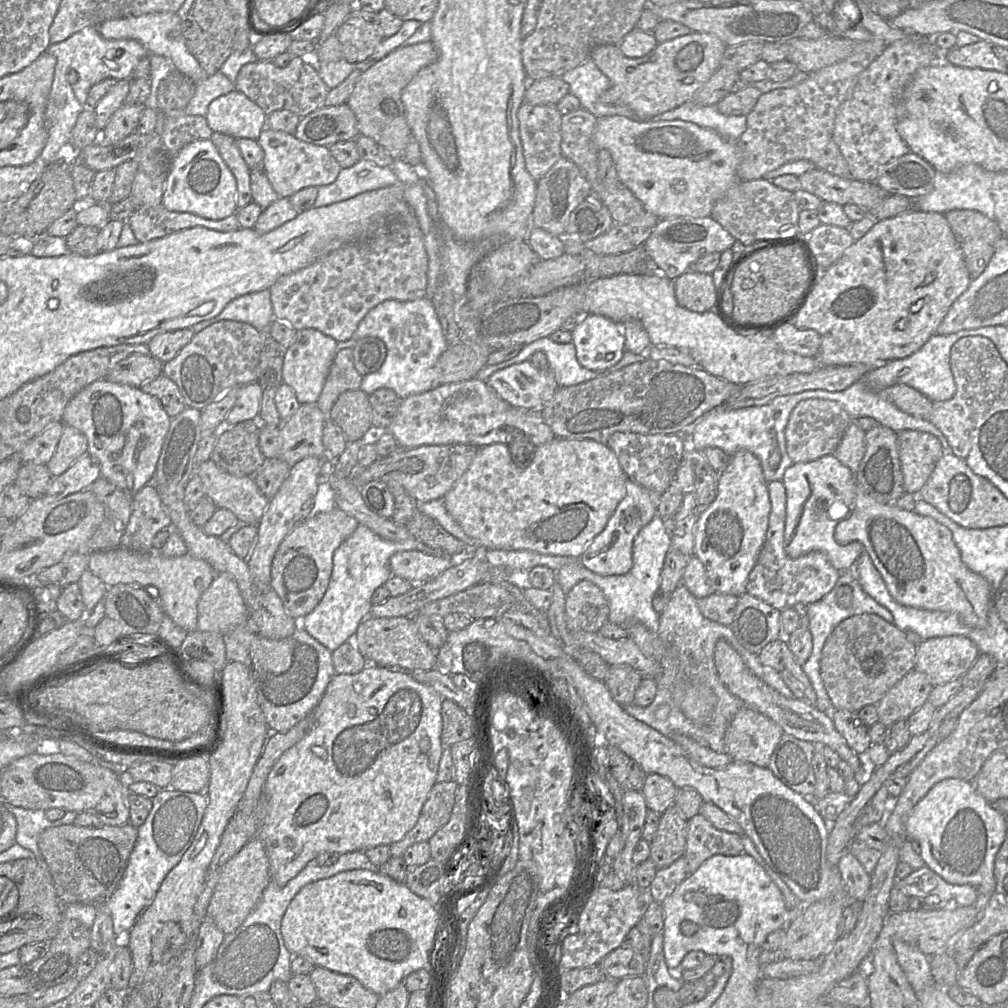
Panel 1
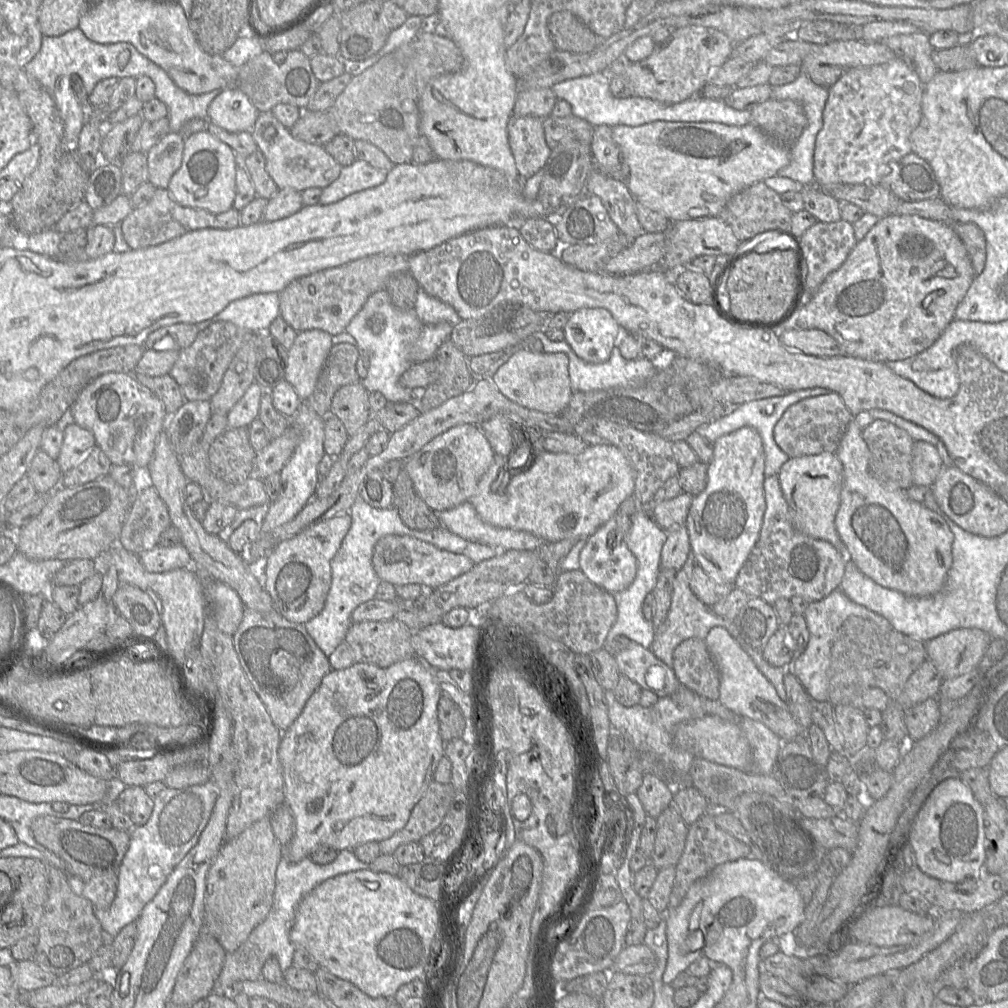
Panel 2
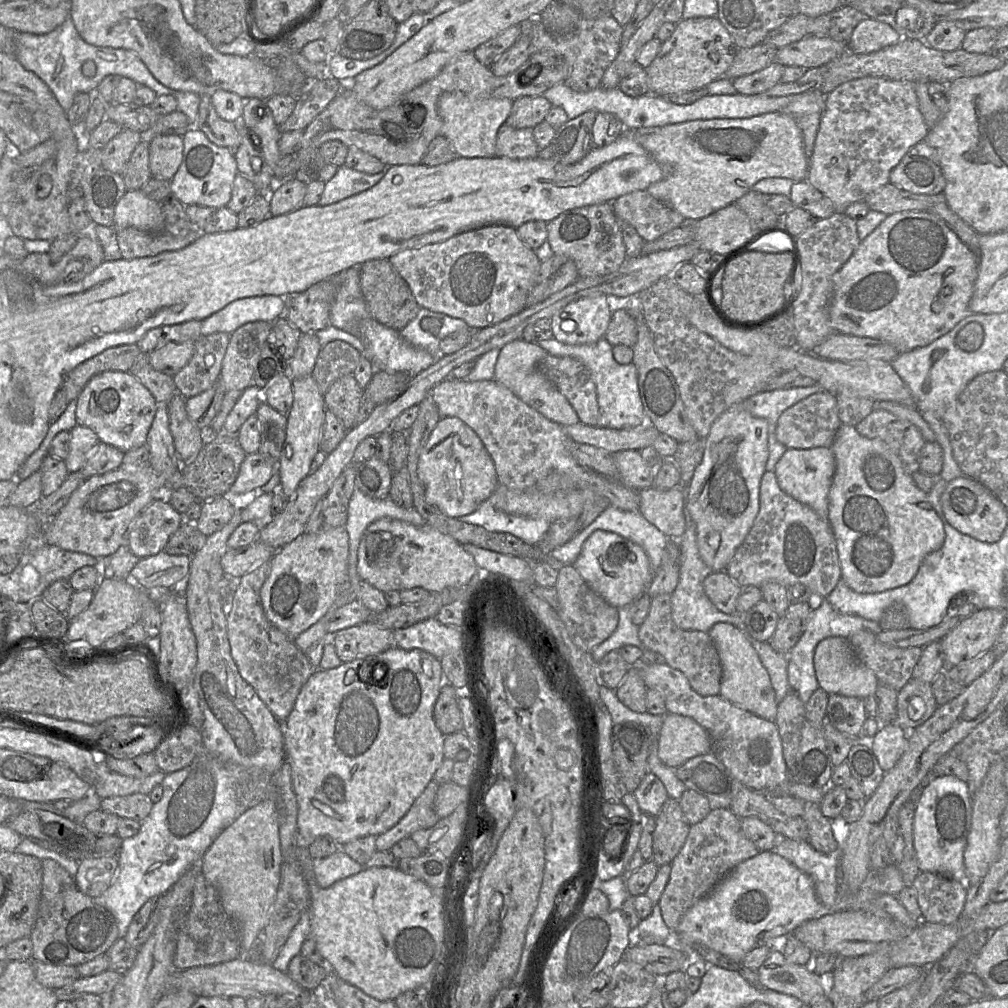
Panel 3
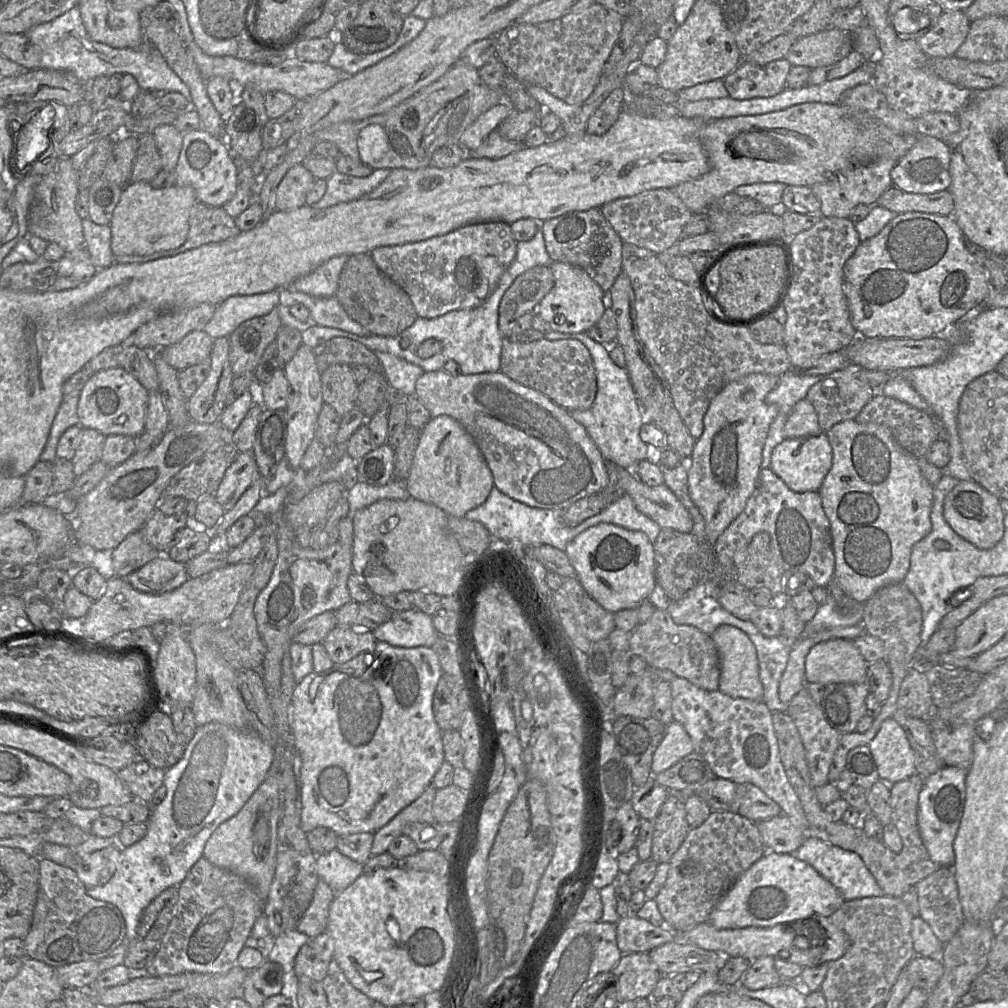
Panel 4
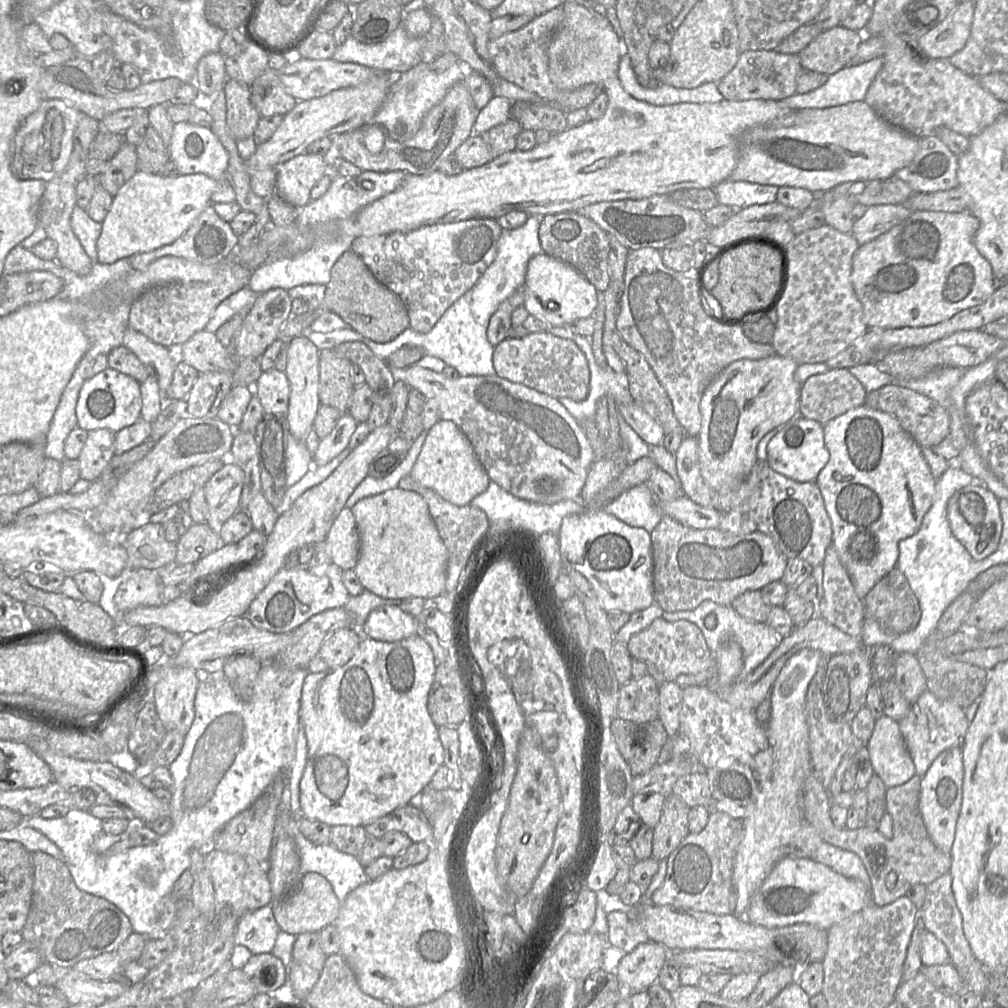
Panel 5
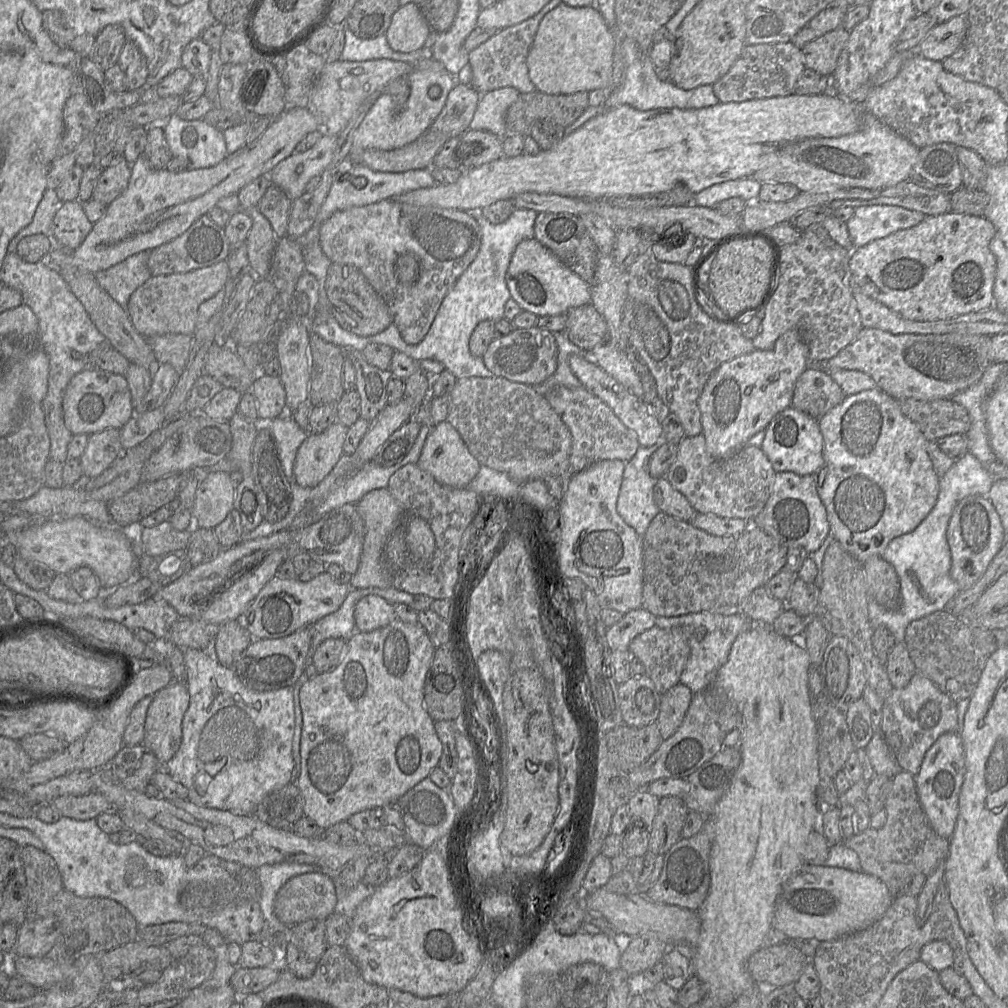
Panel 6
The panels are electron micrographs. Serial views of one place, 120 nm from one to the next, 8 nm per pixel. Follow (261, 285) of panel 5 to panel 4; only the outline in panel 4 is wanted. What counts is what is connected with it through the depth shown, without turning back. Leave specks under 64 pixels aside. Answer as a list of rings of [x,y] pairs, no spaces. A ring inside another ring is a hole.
[[[342,254],[332,257],[287,288],[315,297],[334,297],[341,271],[350,256]]]

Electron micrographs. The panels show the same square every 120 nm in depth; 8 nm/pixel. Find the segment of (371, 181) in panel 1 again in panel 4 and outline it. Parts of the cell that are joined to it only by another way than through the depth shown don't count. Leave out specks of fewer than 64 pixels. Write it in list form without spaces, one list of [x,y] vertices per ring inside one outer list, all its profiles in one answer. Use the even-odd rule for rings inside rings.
[[[377,169],[367,177],[355,177],[335,172],[327,180],[325,195],[312,207],[325,209],[359,199],[377,188],[389,173],[389,169]]]

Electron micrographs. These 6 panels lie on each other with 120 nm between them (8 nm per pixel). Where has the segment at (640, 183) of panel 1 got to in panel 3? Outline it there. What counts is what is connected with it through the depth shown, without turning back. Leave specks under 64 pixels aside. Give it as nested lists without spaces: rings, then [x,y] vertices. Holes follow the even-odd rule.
[[[776,111],[764,113],[750,118],[718,118],[709,120],[693,120],[684,123],[670,124],[657,128],[646,128],[628,130],[634,132],[635,140],[649,153],[649,155],[658,162],[665,170],[665,177],[652,183],[646,190],[657,200],[669,205],[672,209],[680,213],[685,219],[699,220],[709,216],[715,211],[736,202],[740,197],[745,195],[760,180],[776,177],[788,178],[793,181],[802,181],[807,179],[809,170],[809,158],[804,150],[804,141],[802,131],[792,116],[785,111]]]

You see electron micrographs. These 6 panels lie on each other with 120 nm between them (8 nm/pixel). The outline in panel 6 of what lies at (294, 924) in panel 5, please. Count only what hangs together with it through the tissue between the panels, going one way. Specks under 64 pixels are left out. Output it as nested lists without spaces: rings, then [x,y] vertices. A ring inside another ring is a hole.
[[[323,872],[303,873],[289,879],[278,891],[274,913],[288,927],[310,919],[325,920],[336,910],[337,895],[332,877]]]

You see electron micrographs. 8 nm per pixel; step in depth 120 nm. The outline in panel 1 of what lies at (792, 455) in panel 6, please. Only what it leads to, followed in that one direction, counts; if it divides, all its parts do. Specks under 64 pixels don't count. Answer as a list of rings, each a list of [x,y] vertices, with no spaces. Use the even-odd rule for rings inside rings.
[[[834,454],[806,463],[793,463],[783,477],[786,491],[785,552],[790,558],[798,558],[813,551],[826,555],[840,572],[853,569],[863,551],[863,545],[853,541],[840,545],[834,538],[837,524],[845,519],[853,508],[857,481],[855,474],[843,465]]]

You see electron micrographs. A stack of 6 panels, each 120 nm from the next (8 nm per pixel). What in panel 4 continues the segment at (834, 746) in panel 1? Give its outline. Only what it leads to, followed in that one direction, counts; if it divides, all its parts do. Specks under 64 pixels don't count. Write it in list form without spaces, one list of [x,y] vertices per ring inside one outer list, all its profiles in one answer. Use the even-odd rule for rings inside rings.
[[[722,624],[711,635],[720,659],[719,691],[733,697],[760,701],[763,685],[759,677],[756,649],[749,637],[739,628]]]

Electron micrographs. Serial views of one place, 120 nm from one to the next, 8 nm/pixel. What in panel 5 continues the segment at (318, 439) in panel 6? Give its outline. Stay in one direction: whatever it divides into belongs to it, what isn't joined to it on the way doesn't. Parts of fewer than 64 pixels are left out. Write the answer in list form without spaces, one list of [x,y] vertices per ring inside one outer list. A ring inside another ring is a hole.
[[[343,413],[334,429],[320,440],[312,455],[312,466],[323,466],[348,447],[358,422],[348,413]]]

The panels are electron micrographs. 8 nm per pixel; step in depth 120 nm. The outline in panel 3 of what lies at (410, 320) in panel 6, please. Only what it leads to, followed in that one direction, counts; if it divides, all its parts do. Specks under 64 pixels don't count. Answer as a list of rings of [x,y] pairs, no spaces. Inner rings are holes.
[[[506,224],[467,230],[442,242],[397,252],[388,260],[406,281],[420,307],[463,319],[472,330],[495,325],[525,309],[541,265],[535,251],[521,241],[516,228]]]

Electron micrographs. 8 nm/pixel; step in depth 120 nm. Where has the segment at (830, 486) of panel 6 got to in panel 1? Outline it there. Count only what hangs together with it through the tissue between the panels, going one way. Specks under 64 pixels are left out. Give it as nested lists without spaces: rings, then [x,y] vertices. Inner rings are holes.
[[[851,421],[838,447],[833,453],[835,457],[851,472],[856,474],[866,451],[865,431],[856,421]],[[857,482],[853,508],[849,515],[837,524],[834,538],[840,545],[858,541],[864,546],[889,593],[898,603],[926,610],[956,613],[964,624],[972,627],[983,628],[987,625],[988,611],[992,605],[990,583],[963,563],[952,532],[933,518],[903,510],[895,504],[880,503],[868,495]]]

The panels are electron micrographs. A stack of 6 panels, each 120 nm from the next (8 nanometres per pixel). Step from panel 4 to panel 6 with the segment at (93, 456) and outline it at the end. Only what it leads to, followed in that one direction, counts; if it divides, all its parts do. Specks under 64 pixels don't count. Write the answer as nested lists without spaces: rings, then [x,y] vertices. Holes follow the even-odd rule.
[[[108,428],[89,435],[86,449],[79,459],[84,475],[99,476],[117,459],[122,449],[120,429]]]

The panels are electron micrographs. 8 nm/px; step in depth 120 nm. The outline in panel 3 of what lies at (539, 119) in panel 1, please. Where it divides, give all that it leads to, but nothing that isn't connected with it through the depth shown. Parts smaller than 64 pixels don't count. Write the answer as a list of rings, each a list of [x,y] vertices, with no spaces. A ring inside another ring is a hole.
[[[505,123],[499,128],[496,139],[496,156],[528,159],[537,157],[539,151],[532,128],[515,129]]]

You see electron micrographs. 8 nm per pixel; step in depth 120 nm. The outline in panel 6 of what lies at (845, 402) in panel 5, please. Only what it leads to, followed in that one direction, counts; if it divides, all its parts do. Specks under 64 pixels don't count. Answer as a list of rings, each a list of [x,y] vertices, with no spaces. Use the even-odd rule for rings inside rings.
[[[806,369],[796,381],[791,406],[818,420],[846,396],[828,371]]]

